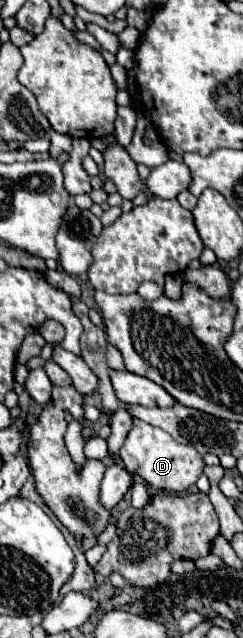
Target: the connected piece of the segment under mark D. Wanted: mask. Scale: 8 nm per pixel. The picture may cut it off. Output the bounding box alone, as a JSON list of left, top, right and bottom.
[119,418,205,494]

